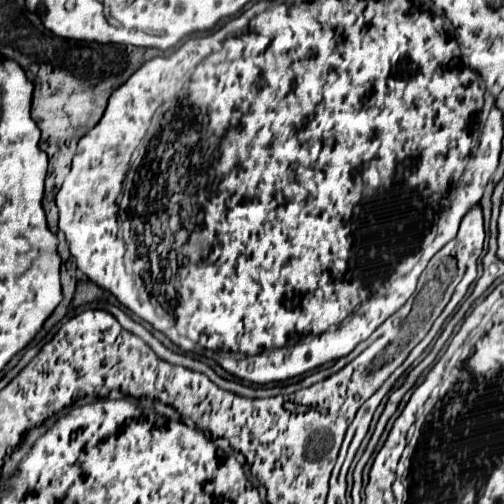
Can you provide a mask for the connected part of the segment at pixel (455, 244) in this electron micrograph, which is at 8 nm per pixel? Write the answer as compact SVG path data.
M475 204L471 208L471 212L467 212L463 216L459 234L455 236L455 240L451 240L443 250L439 250L437 256L431 260L431 268L433 268L433 264L439 262L439 258L455 256L457 258L457 274L453 278L453 284L457 284L465 274L467 260L471 258L471 254L477 254L477 248L483 248L483 242L485 242L483 212L481 212L481 206Z

